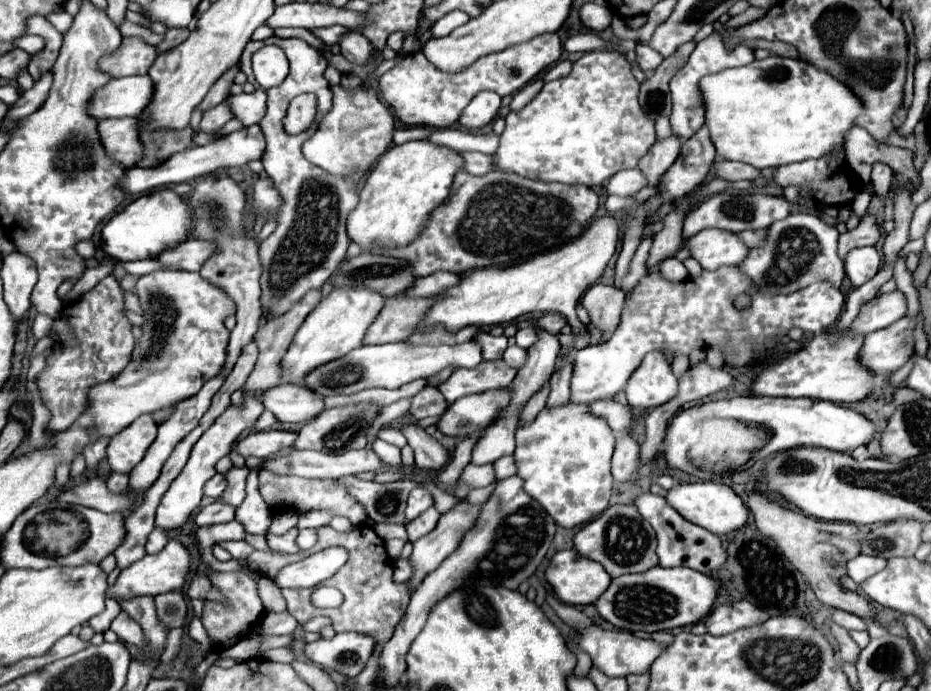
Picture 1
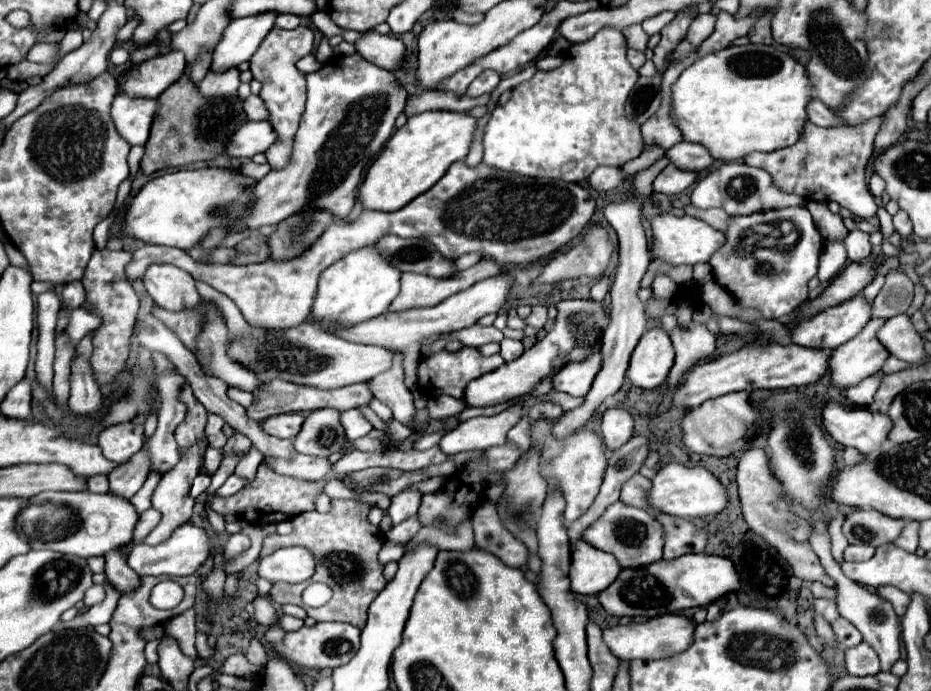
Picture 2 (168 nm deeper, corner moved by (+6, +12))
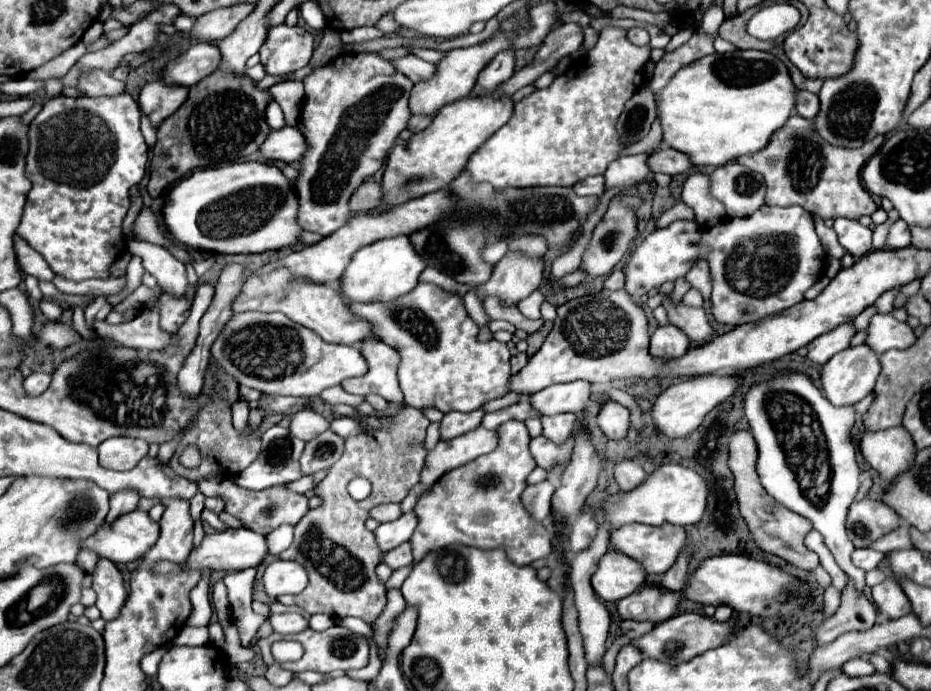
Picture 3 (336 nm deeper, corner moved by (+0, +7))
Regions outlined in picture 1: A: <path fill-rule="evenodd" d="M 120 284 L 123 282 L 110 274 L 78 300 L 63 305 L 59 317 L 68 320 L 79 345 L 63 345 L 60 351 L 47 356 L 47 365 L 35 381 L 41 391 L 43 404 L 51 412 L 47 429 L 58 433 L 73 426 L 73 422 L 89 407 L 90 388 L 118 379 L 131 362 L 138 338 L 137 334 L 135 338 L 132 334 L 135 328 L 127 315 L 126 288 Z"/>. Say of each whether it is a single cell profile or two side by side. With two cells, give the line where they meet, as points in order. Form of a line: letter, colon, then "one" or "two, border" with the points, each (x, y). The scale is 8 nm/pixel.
A: one

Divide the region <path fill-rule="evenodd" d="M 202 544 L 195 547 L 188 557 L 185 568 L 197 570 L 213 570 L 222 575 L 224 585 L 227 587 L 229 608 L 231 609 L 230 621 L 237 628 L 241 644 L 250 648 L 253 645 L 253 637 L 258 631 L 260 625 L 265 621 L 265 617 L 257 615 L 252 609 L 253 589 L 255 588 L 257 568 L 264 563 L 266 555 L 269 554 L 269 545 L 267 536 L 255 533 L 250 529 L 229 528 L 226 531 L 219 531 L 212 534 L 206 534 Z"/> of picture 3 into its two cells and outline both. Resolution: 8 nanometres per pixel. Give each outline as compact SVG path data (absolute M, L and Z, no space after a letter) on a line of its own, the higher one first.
M229 528L226 531L206 534L201 543L199 547L196 546L190 553L188 562L184 566L185 568L197 570L198 572L203 571L203 569L212 569L213 572L216 571L224 574L227 572L242 571L249 567L258 568L264 563L266 555L270 555L267 536L245 528Z
M248 568L242 571L227 572L222 575L224 585L227 587L230 621L237 628L241 644L250 648L253 637L265 617L257 615L252 609L253 589L255 588L257 568Z

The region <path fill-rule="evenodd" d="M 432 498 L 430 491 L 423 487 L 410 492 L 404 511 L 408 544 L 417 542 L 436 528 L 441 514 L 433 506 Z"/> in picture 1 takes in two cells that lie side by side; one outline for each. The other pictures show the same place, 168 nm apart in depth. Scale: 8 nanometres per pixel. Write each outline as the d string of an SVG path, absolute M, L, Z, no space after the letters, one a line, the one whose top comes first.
M416 487L415 490L412 490L407 499L407 506L404 511L405 523L412 522L412 520L433 506L432 498L430 491L426 488Z
M431 506L426 512L412 520L412 522L405 523L407 543L412 544L430 534L436 528L440 517L441 514L439 514L438 510L434 506Z

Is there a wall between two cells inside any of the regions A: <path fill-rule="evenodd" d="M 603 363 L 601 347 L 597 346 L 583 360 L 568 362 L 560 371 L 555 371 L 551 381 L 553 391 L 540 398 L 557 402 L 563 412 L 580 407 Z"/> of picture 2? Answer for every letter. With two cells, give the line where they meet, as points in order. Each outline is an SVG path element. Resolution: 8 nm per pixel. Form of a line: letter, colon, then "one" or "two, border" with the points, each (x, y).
A: two, border (553, 391), (564, 391), (574, 396), (584, 397)

